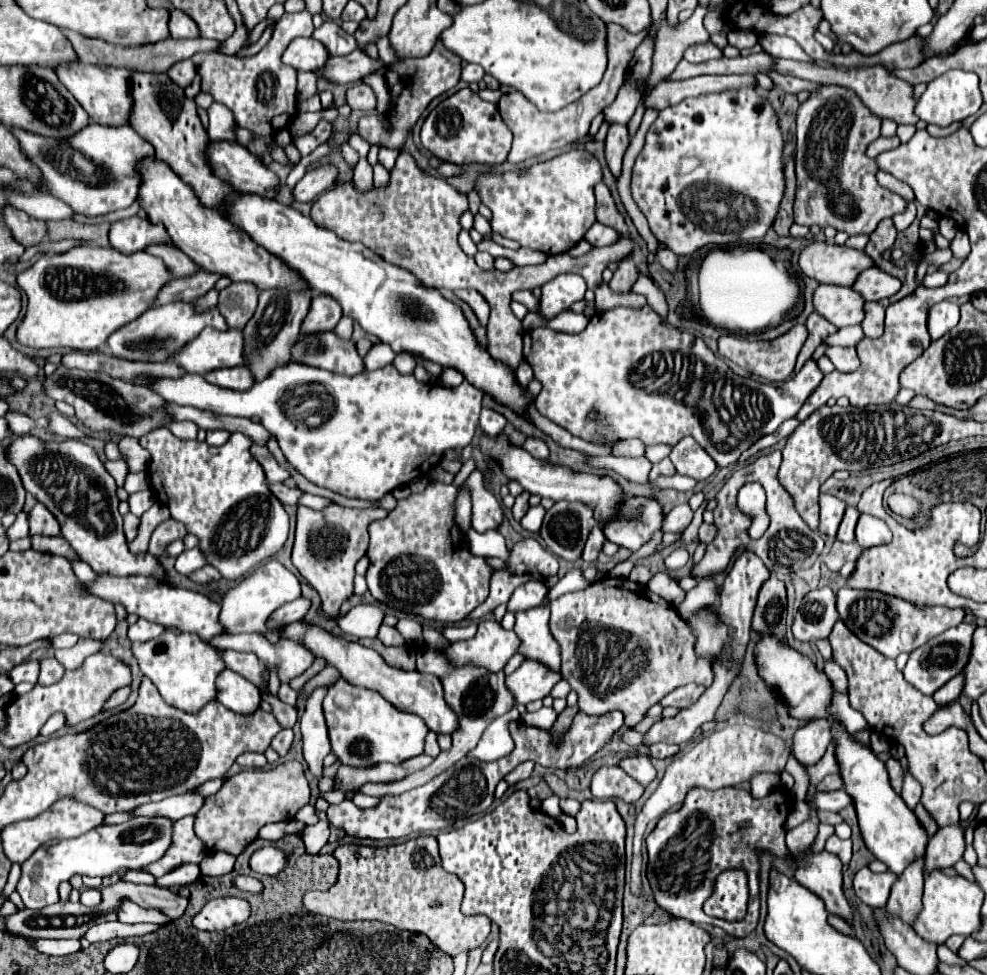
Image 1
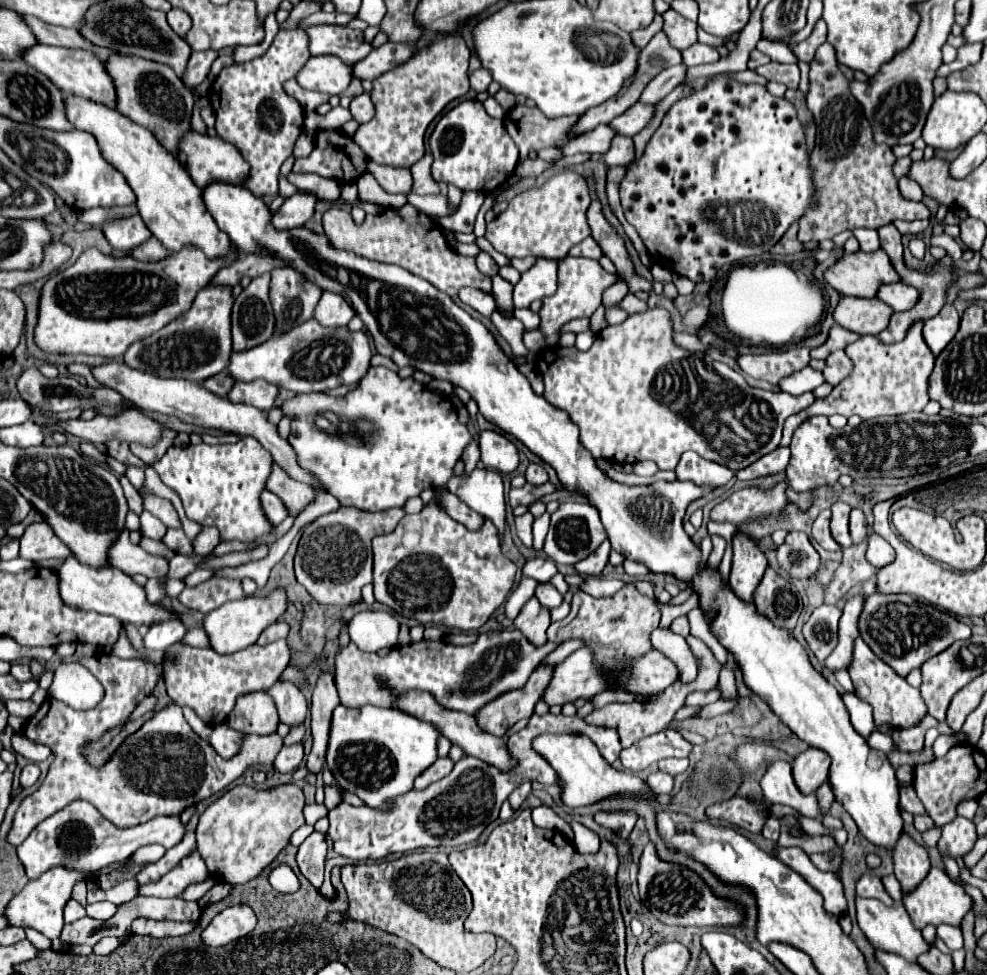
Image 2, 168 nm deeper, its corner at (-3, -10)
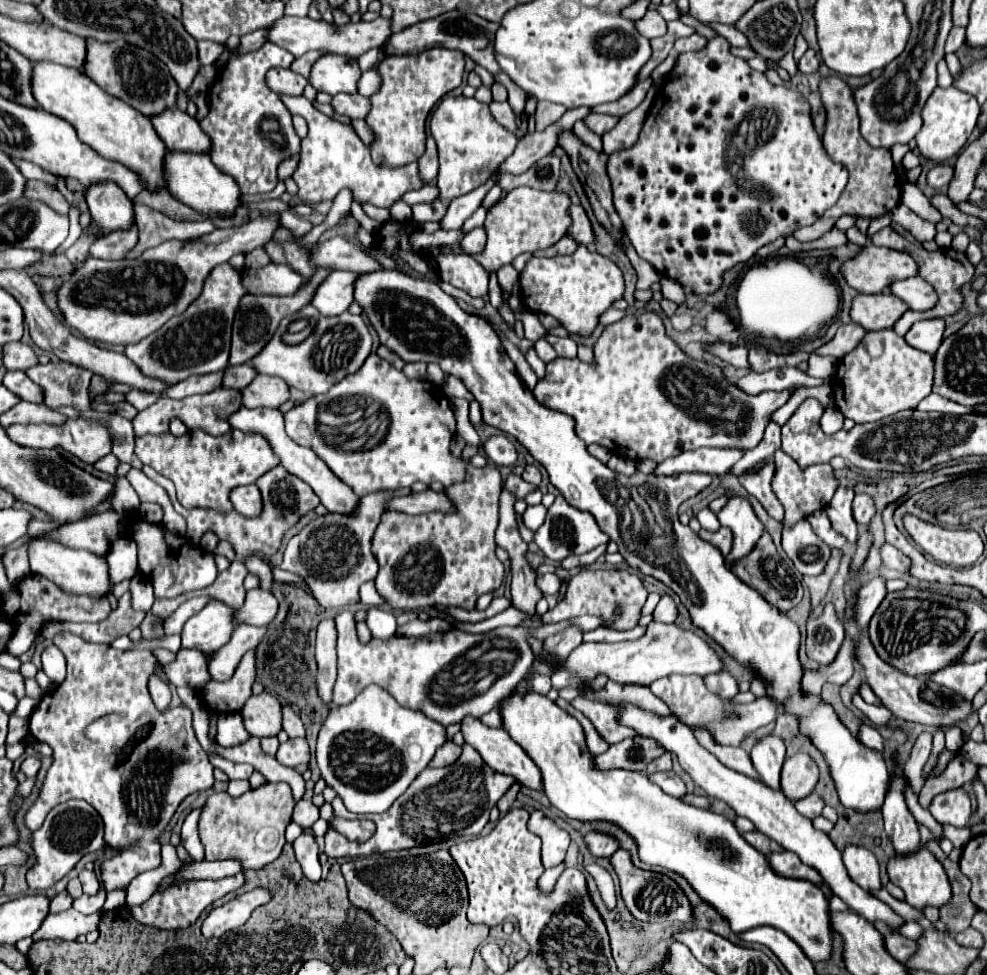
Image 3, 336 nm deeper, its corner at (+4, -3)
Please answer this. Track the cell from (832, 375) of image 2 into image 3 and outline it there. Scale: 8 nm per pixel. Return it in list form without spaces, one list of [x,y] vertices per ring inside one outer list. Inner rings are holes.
[[[817,354],[809,356],[809,368],[807,368],[809,376],[831,380],[835,376],[835,370],[837,370],[837,358],[833,358],[833,356],[817,356]]]

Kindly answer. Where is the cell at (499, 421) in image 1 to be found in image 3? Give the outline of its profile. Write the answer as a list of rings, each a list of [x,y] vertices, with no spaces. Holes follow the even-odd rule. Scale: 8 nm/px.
[[[489,436],[483,442],[483,450],[485,450],[485,456],[499,468],[513,466],[517,460],[517,450],[513,442],[507,440],[505,436]]]

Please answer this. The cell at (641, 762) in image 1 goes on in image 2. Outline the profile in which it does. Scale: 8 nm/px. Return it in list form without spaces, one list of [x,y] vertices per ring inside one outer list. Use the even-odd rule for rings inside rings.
[[[658,771],[658,773],[650,775],[650,777],[646,779],[646,783],[650,785],[650,789],[652,789],[656,795],[658,795],[658,793],[670,793],[672,787],[674,787],[674,777],[668,775],[668,773]]]

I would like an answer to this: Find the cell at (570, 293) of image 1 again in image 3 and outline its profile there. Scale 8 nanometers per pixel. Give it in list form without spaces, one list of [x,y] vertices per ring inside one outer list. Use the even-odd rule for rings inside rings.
[[[579,246],[575,254],[531,258],[521,272],[521,300],[531,312],[555,316],[571,334],[591,334],[597,318],[623,296],[623,272],[605,256]]]

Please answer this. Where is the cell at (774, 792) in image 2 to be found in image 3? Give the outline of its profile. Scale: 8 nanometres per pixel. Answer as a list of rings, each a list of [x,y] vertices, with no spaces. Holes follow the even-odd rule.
[[[777,736],[761,738],[751,750],[751,762],[761,782],[773,790],[781,788],[781,766],[785,762],[785,744]]]

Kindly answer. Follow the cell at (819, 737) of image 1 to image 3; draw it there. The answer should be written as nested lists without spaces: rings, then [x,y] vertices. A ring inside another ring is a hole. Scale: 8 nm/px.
[[[803,752],[789,756],[781,770],[781,792],[791,800],[801,800],[813,792],[819,778],[817,764]]]

